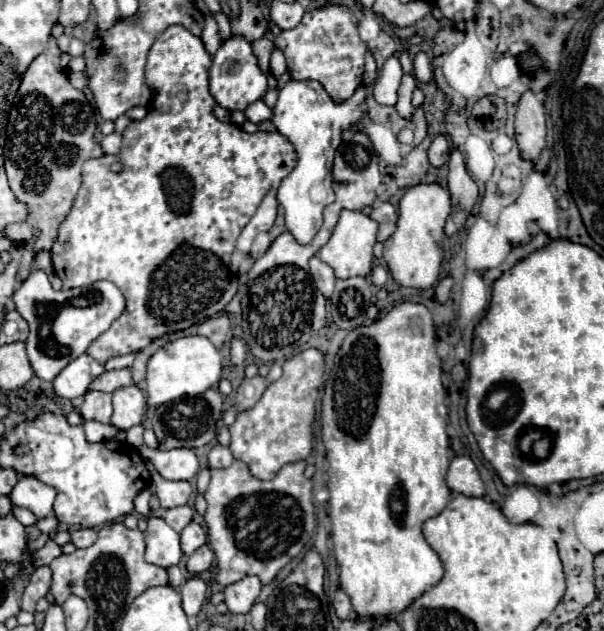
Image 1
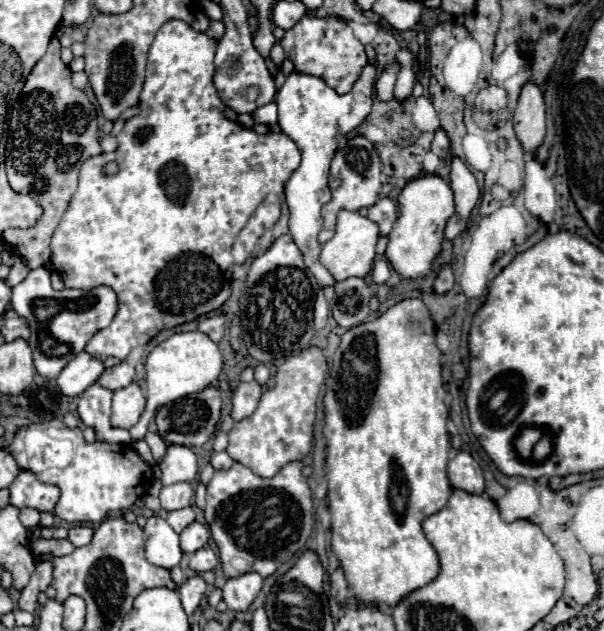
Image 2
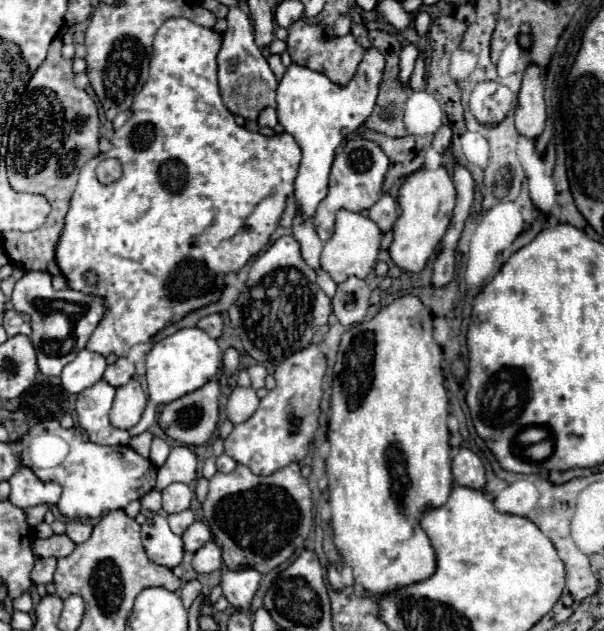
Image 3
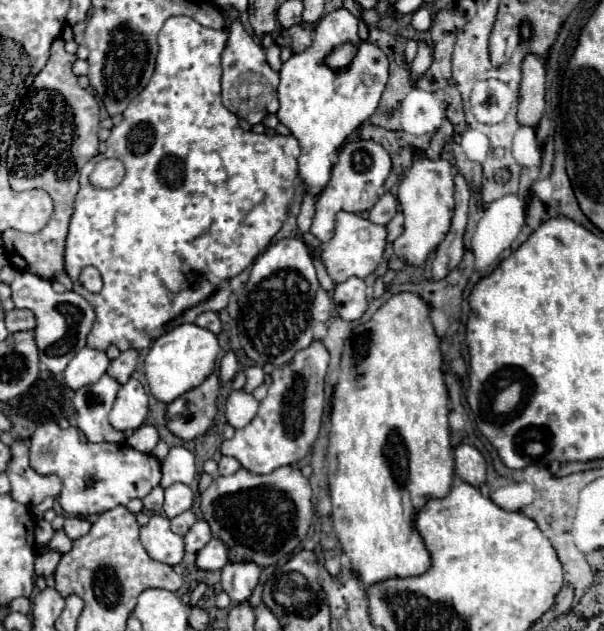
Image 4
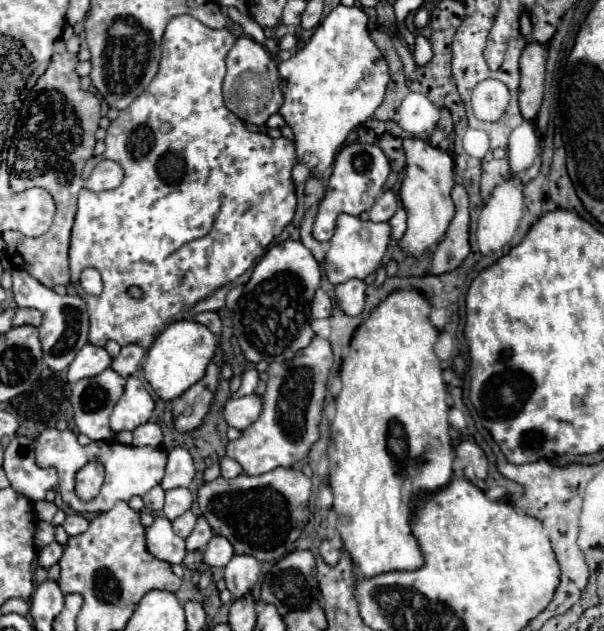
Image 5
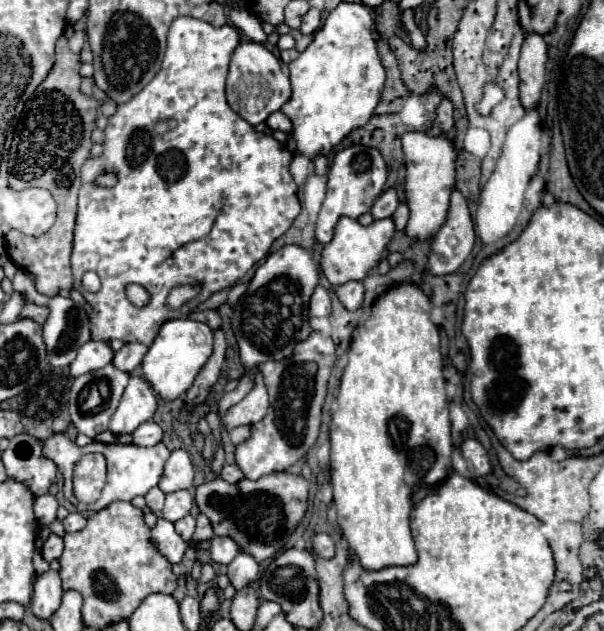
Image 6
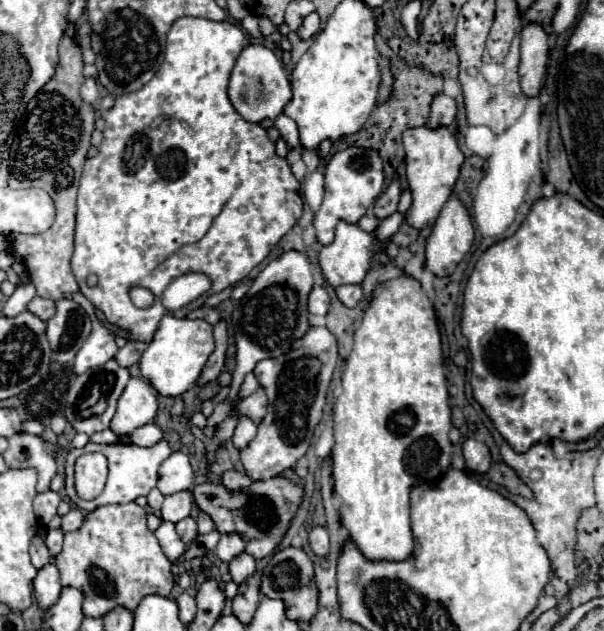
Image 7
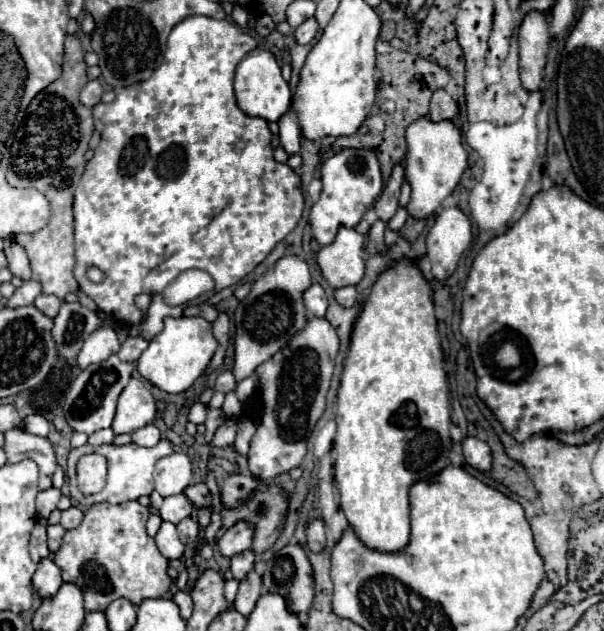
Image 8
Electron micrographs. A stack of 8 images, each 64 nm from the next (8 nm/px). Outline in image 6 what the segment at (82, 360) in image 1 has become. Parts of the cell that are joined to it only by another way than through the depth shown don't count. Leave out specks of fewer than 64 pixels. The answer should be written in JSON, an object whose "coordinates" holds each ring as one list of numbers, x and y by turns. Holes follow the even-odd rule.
{"coordinates":[[90,340,80,350,76,360,70,364,70,376,82,376,86,372,98,370,110,364,114,358,114,350,106,340]]}

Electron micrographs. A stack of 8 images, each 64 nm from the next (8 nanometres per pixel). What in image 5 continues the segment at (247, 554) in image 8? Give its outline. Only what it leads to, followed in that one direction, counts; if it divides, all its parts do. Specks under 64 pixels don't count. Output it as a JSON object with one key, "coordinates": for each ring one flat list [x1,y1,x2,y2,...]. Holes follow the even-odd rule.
{"coordinates":[[234,556,224,568,224,580,234,598,244,596,252,590,260,574,260,562,252,556]]}

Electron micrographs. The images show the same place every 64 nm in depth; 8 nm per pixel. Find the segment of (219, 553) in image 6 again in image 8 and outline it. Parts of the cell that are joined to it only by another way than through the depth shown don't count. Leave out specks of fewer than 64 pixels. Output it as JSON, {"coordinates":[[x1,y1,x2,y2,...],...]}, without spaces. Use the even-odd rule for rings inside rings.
{"coordinates":[[236,522,236,526,230,526,226,534,218,540,218,548,226,558,230,558,238,552,252,548,252,534,254,530,250,522]]}

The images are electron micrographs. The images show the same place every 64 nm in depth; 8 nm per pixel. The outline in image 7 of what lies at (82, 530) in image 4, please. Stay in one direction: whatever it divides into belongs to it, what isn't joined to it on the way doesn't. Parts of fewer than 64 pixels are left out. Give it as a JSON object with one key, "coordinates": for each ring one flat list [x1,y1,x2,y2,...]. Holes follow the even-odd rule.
{"coordinates":[[72,508,68,514,62,516,62,530,64,532,72,532,72,530,78,530,80,524,84,520,84,514,78,510,78,508]]}

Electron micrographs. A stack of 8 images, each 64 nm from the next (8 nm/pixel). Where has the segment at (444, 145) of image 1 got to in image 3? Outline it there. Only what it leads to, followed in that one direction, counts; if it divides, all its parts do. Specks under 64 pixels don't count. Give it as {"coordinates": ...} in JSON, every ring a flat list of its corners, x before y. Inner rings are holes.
{"coordinates":[[440,126,440,130,434,134,432,148,442,154,442,152,450,146,450,140,452,140,452,130,450,130,450,126]]}

